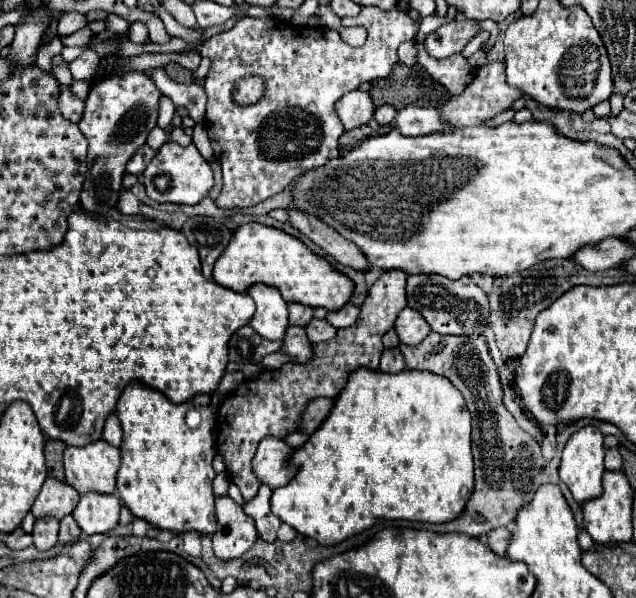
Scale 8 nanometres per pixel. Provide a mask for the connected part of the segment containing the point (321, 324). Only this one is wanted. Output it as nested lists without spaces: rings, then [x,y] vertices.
[[[313,318],[311,324],[305,326],[305,332],[307,332],[307,338],[309,338],[311,342],[325,342],[325,340],[331,340],[337,330],[335,330],[331,324],[329,324],[329,328],[327,328],[327,320],[317,320],[317,318]]]

